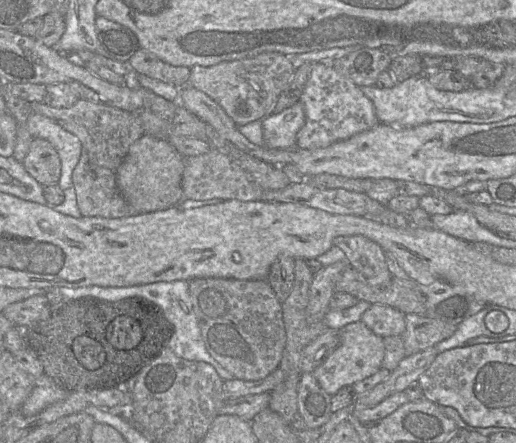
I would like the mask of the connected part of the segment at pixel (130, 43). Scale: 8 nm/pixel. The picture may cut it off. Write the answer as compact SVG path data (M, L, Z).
M97 16L95 26L98 40L110 59L128 62L140 48L135 34L117 22Z

